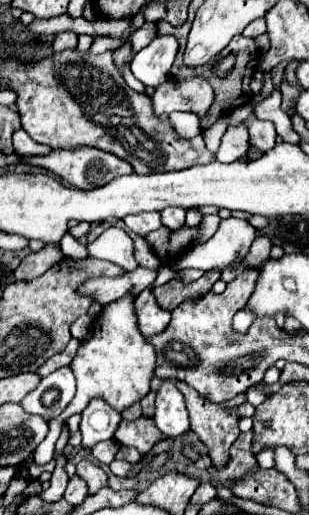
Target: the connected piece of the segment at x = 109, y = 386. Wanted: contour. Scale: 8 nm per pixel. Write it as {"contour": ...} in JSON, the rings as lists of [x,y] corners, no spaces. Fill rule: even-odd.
{"contour":[[[122,298],[120,302],[114,302],[112,306],[106,306],[102,314],[96,318],[94,334],[88,342],[82,342],[70,368],[76,376],[76,396],[64,410],[56,422],[50,422],[48,436],[34,452],[36,464],[46,464],[54,458],[54,444],[60,436],[62,424],[76,412],[82,412],[92,398],[104,398],[114,410],[122,412],[134,402],[140,402],[150,392],[150,380],[154,378],[154,366],[156,366],[156,350],[144,340],[136,326],[134,316],[134,300]]]}

